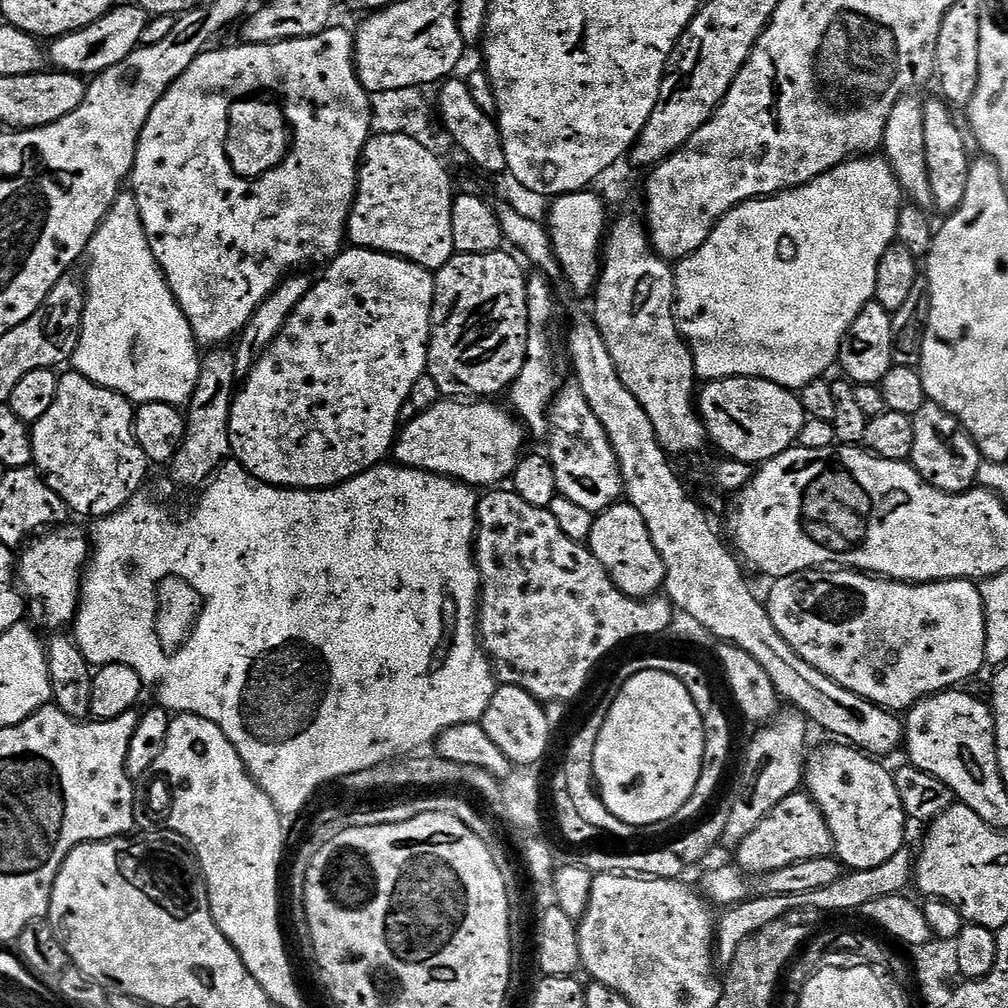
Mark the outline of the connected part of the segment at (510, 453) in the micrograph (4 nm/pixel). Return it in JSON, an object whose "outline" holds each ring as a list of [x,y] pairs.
{"outline":[[[440,399],[430,410],[417,412],[411,422],[399,429],[394,445],[395,463],[447,476],[480,490],[503,485],[500,483],[511,477],[522,459],[526,437],[525,425],[504,408],[499,408],[496,402]]]}

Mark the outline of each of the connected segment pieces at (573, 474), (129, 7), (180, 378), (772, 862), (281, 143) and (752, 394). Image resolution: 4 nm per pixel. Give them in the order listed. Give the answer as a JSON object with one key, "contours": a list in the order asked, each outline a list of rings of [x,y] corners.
{"contours":[[[[574,382],[561,387],[552,400],[552,407],[548,414],[548,426],[550,435],[547,437],[547,455],[554,466],[554,478],[556,479],[556,491],[559,495],[570,498],[570,502],[578,502],[578,506],[590,510],[593,514],[605,512],[611,504],[621,499],[624,483],[620,477],[618,458],[610,446],[610,438],[606,438],[606,430],[602,430],[602,424],[598,418],[594,418],[594,410],[590,410],[590,402],[586,402],[586,394]]],[[[139,3],[124,4],[113,7],[102,18],[98,18],[90,26],[65,36],[57,36],[47,45],[46,56],[53,69],[69,72],[75,76],[91,78],[101,72],[110,70],[110,66],[118,66],[131,52],[141,47],[140,39],[148,25],[149,16]]],[[[131,190],[121,191],[120,197],[116,199],[114,206],[109,210],[108,217],[101,222],[94,234],[94,238],[88,243],[86,256],[87,259],[90,258],[92,261],[88,264],[88,284],[86,280],[86,299],[84,301],[84,317],[82,318],[82,326],[80,327],[80,341],[76,347],[75,354],[72,355],[70,361],[71,367],[95,384],[105,386],[129,384],[132,387],[132,392],[130,391],[131,399],[137,405],[149,404],[150,402],[162,402],[163,404],[175,404],[177,406],[187,405],[194,394],[196,383],[198,382],[202,352],[196,343],[196,335],[192,333],[192,327],[186,318],[186,314],[180,309],[180,301],[174,298],[174,294],[164,277],[163,270],[158,266],[158,262],[150,250],[150,242],[146,238],[146,230],[142,222],[142,214],[138,210],[135,192]]],[[[804,792],[784,798],[734,850],[737,867],[745,875],[751,876],[772,873],[794,862],[832,856],[834,853],[833,836],[825,818],[811,796]]],[[[264,84],[256,96],[256,100],[238,104],[232,112],[226,154],[230,154],[234,170],[240,176],[258,176],[270,166],[274,166],[274,172],[278,172],[292,159],[292,153],[296,152],[296,136],[286,124],[282,124],[282,116],[289,113],[282,91]]],[[[749,376],[707,381],[698,392],[698,411],[700,420],[708,432],[708,440],[716,443],[724,451],[725,457],[753,466],[759,466],[765,460],[774,458],[785,452],[787,448],[793,447],[799,441],[800,431],[806,419],[800,397],[793,389]]]]}

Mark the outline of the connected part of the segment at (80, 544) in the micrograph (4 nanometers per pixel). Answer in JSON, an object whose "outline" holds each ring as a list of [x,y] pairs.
{"outline":[[[67,528],[37,535],[18,556],[18,584],[30,605],[30,616],[37,620],[37,625],[45,624],[48,628],[68,626],[75,621],[82,573],[90,559],[89,541],[80,537],[78,529]]]}

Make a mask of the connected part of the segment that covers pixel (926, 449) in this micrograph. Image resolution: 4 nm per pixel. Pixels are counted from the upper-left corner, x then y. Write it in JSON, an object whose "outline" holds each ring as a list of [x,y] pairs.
{"outline":[[[925,402],[922,410],[912,416],[912,425],[914,450],[910,463],[927,484],[943,492],[967,492],[976,484],[976,475],[982,463],[980,451],[968,431],[947,410]]]}

